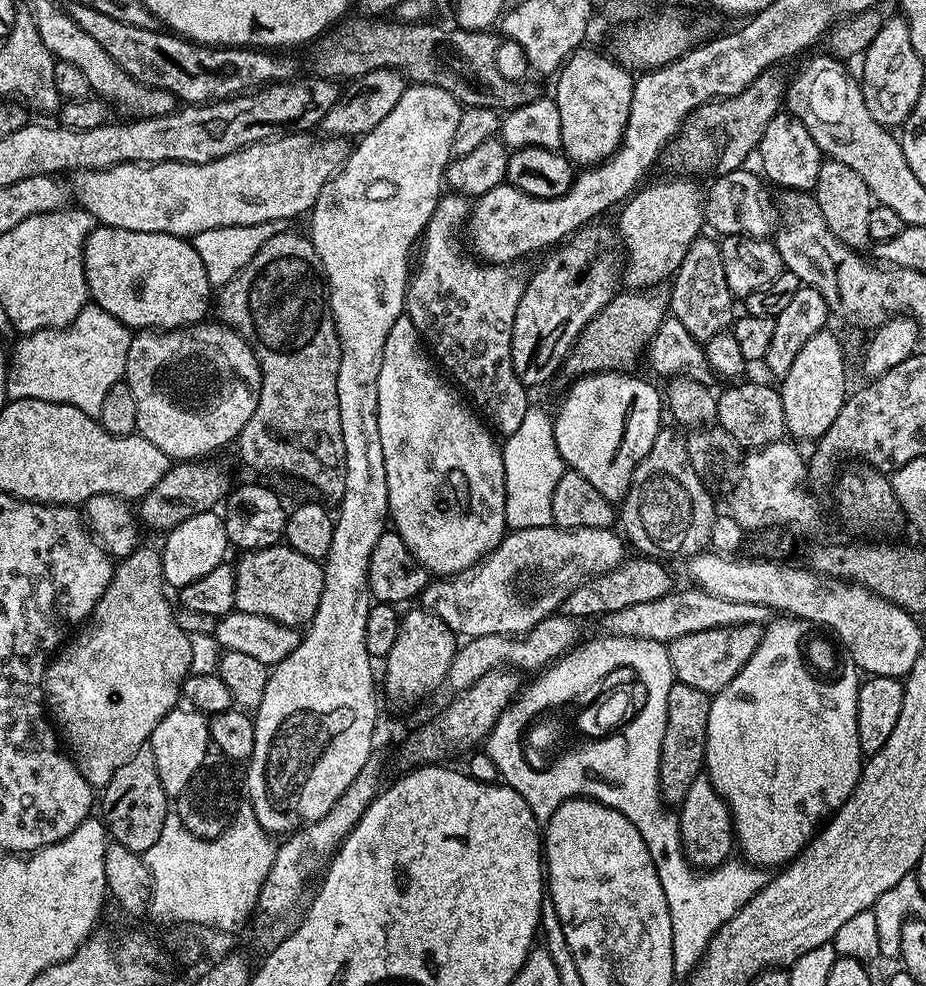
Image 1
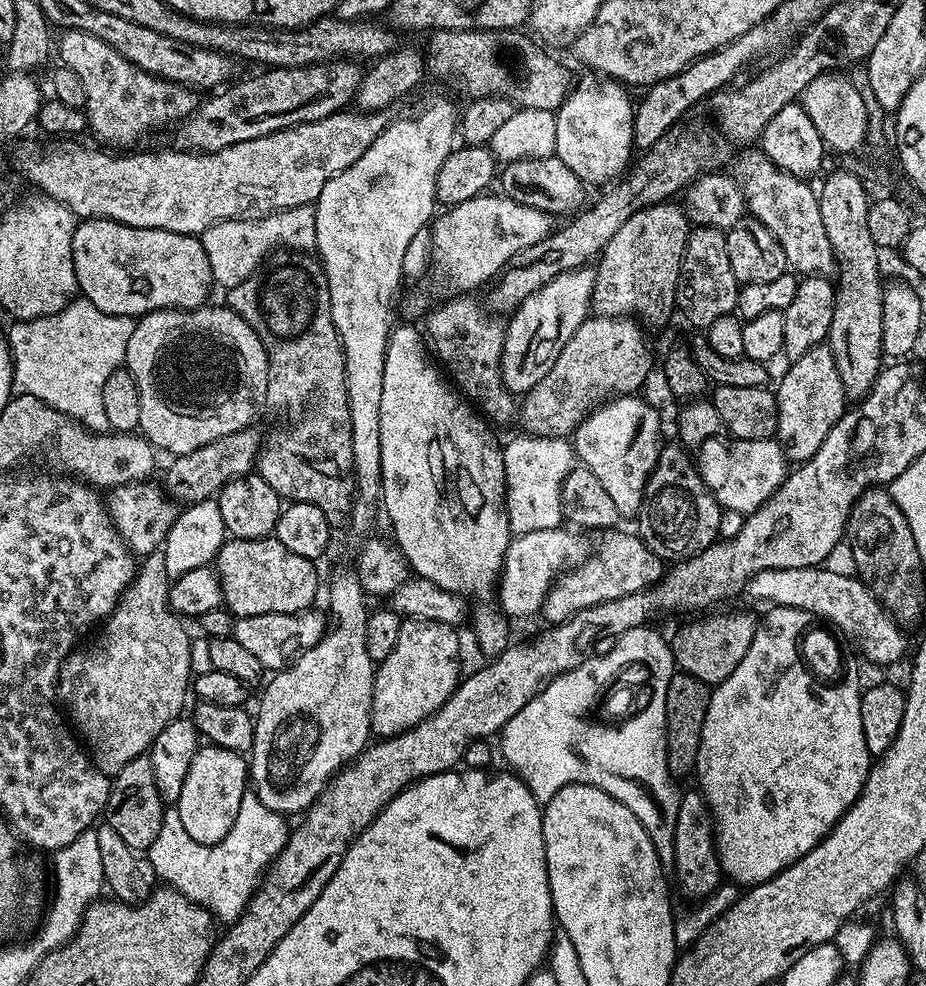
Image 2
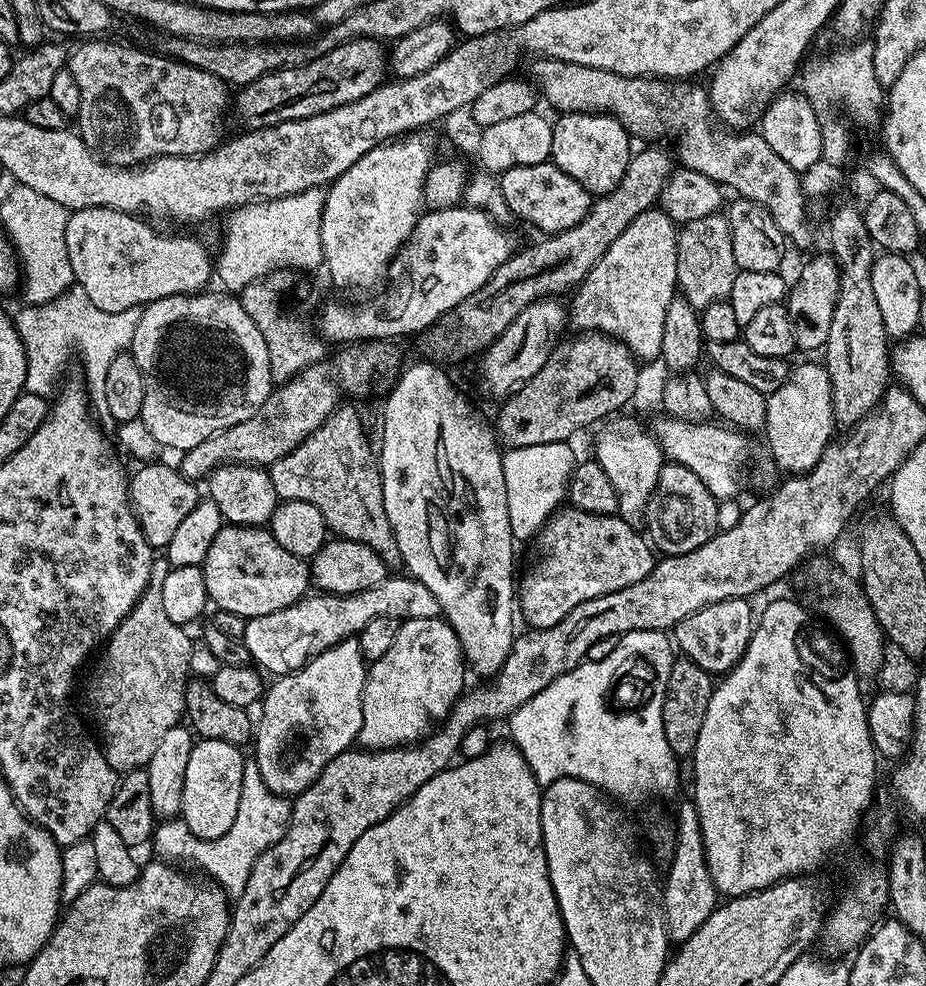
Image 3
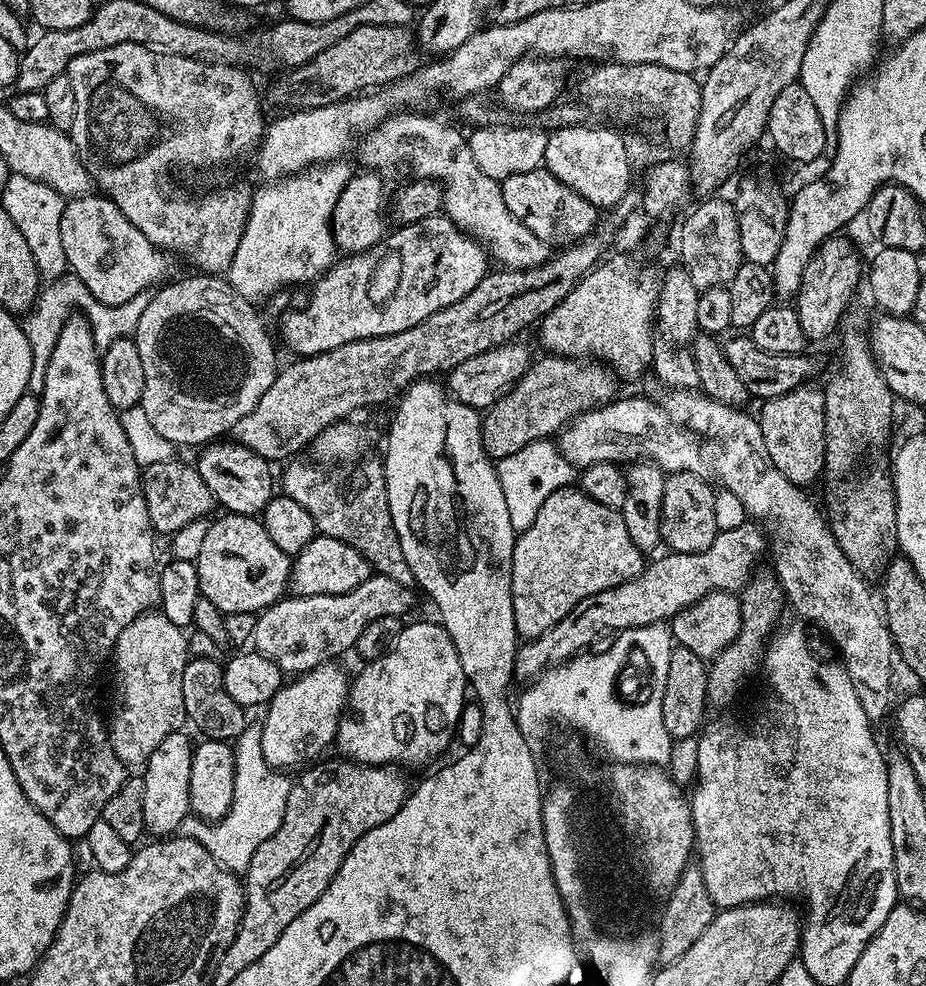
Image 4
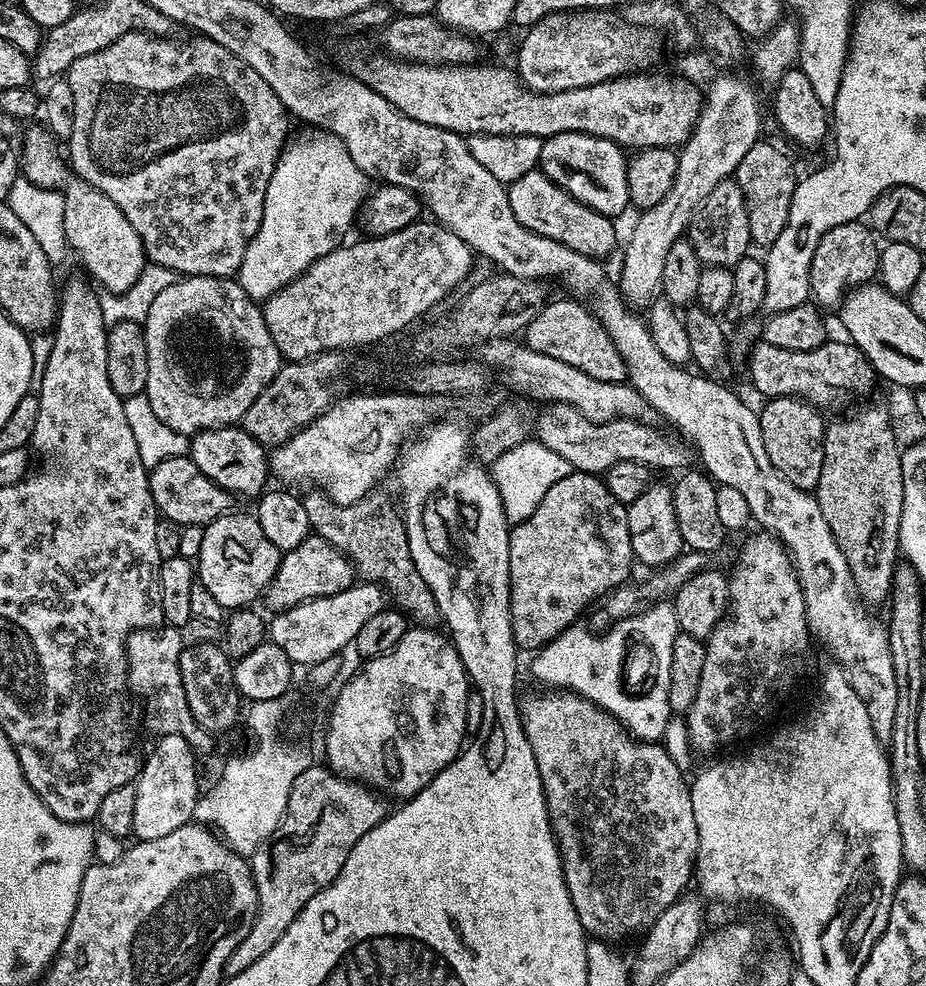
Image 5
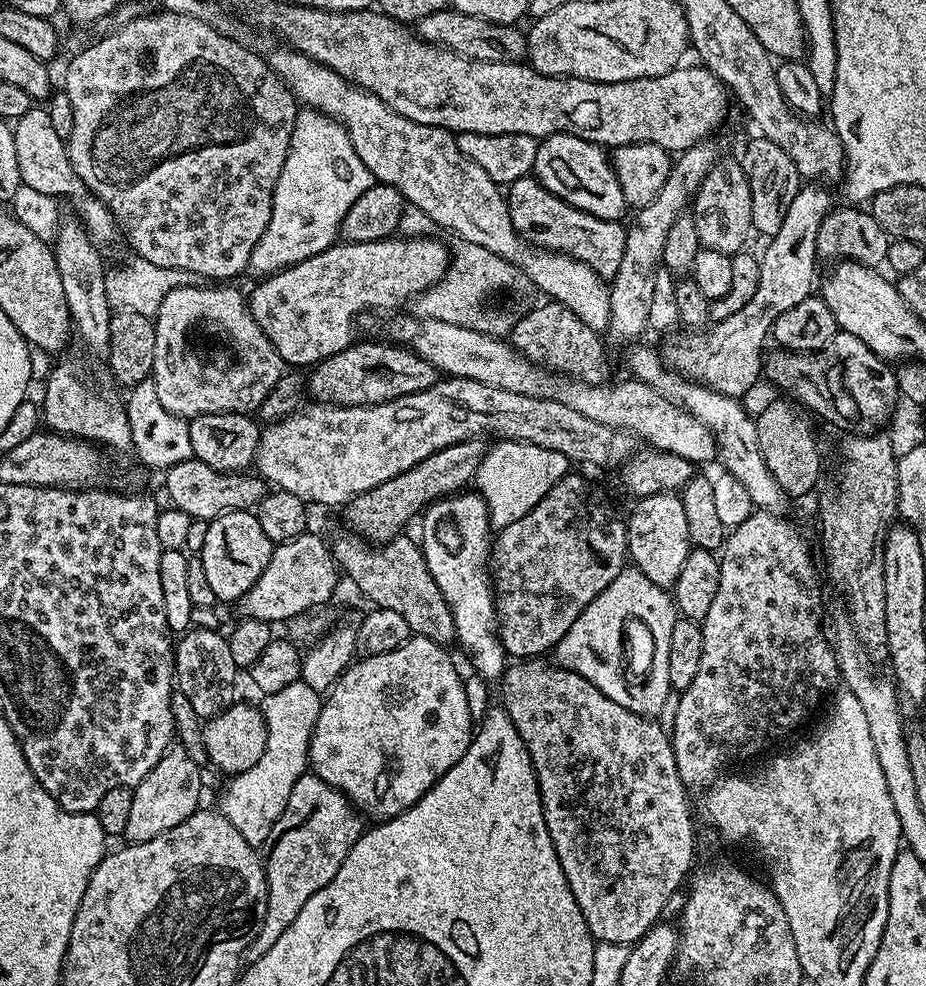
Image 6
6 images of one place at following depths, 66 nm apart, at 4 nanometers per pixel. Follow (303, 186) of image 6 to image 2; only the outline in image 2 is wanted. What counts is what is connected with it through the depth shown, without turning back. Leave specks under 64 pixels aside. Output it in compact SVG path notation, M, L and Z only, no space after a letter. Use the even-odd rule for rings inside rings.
M315 207L286 208L282 212L269 212L259 218L223 220L202 233L206 258L210 258L213 281L224 290L230 290L260 267L273 250L291 250L311 253L316 247Z

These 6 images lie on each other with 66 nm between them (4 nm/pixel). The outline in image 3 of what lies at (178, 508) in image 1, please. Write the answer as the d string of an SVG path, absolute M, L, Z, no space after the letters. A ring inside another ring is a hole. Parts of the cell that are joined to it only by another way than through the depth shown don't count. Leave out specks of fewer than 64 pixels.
M356 342L341 347L333 360L322 359L273 387L266 402L262 402L262 406L258 406L258 410L250 414L246 422L238 422L238 426L230 426L183 453L179 457L178 471L187 480L200 482L225 464L270 466L275 460L280 460L298 447L311 432L318 430L318 426L330 418L332 411L340 407L340 388L348 395L345 397L364 396L371 390L372 380L378 379L380 372L391 370L392 360L386 353L380 352L380 348L381 345L376 342Z

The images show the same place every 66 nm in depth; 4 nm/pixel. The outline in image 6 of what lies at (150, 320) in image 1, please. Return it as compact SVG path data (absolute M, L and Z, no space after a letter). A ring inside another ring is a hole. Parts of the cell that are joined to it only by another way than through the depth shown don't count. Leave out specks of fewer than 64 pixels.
M34 106L22 114L12 124L14 134L14 154L18 154L18 174L20 183L30 186L33 190L42 190L42 194L50 194L57 198L66 196L72 200L76 207L75 215L81 224L92 235L92 241L98 246L105 246L118 236L116 219L114 214L85 186L82 178L74 170L74 166L68 157L68 146L65 140L58 138L54 126L50 122L50 114L47 107Z

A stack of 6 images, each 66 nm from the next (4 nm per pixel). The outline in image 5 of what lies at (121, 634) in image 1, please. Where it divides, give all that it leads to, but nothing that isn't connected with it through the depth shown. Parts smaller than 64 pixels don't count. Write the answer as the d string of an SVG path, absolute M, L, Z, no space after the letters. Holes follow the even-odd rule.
M171 626L155 628L139 628L128 636L126 659L128 662L128 687L134 693L144 696L148 708L156 719L161 733L179 734L190 742L192 751L197 757L204 758L212 752L213 733L202 730L198 722L194 722L194 714L190 714L190 706L186 703L186 690L182 690L182 674L180 673L180 651L186 647L180 641L181 629Z

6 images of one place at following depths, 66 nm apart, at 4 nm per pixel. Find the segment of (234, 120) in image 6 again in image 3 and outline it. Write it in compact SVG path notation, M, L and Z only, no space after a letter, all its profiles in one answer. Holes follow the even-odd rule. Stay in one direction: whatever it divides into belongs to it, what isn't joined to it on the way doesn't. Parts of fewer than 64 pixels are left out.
M88 38L77 43L80 45L69 51L66 65L82 93L78 131L95 156L115 168L130 168L159 156L202 156L221 143L225 135L224 107L230 104L229 85L206 70L170 60L155 51L143 52L104 39L108 38Z

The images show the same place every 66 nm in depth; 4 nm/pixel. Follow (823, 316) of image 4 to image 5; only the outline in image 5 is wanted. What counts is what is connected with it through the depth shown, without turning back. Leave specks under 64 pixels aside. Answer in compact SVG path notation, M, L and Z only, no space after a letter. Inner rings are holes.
M851 220L842 226L826 230L810 262L808 290L811 299L821 309L829 310L828 308L832 307L835 309L851 289L869 283L877 275L880 251L881 245L871 227L860 220Z

